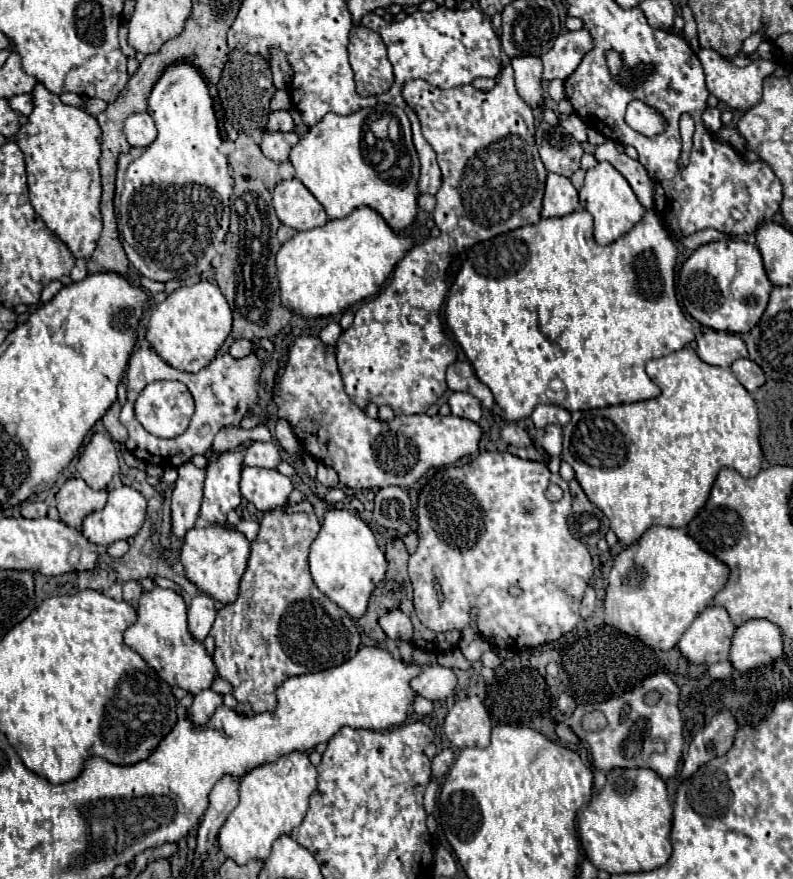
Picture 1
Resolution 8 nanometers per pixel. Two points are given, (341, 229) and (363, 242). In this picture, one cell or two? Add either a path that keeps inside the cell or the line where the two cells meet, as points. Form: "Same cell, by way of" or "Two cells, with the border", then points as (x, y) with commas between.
Same cell, by way of (338, 233), (359, 237)

